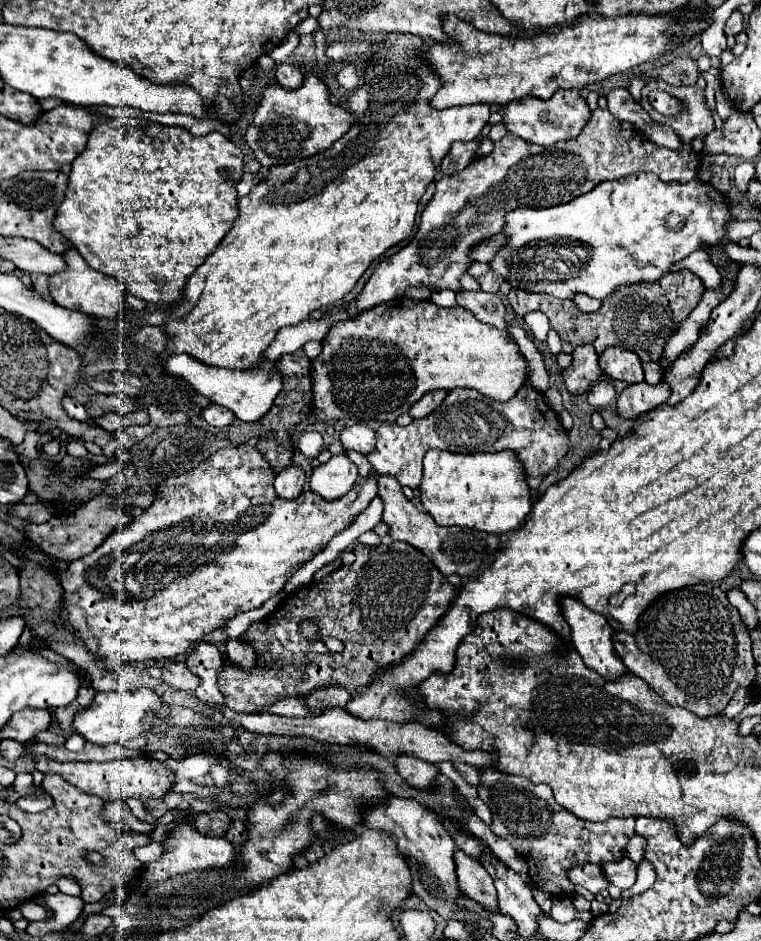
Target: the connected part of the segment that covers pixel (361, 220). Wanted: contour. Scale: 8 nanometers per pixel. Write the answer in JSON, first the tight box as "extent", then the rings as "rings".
{"extent":[164,33,490,369],"rings":[[[388,33],[380,39],[382,49],[372,53],[372,65],[364,67],[364,85],[354,89],[352,95],[348,97],[348,109],[350,113],[354,113],[356,123],[348,129],[348,133],[344,137],[340,137],[332,149],[326,149],[322,153],[316,153],[312,157],[306,157],[302,161],[294,161],[290,165],[278,165],[274,169],[270,169],[270,179],[262,181],[260,185],[256,185],[246,197],[242,197],[238,201],[240,207],[240,217],[236,219],[234,227],[224,235],[224,239],[220,241],[218,249],[196,269],[194,277],[186,283],[184,289],[184,297],[180,301],[180,305],[176,305],[172,309],[172,317],[164,323],[166,325],[166,333],[170,333],[170,349],[166,349],[164,357],[172,355],[172,353],[188,353],[194,359],[206,363],[206,365],[216,365],[216,367],[236,367],[236,369],[250,369],[254,365],[260,363],[262,353],[268,349],[268,345],[274,341],[276,333],[282,327],[292,327],[298,325],[300,321],[308,319],[308,313],[322,309],[326,305],[334,305],[338,301],[342,301],[358,283],[358,279],[364,275],[364,271],[370,267],[370,263],[380,257],[382,253],[386,253],[390,247],[394,247],[396,243],[404,241],[410,237],[414,223],[416,223],[416,211],[418,211],[418,201],[424,195],[426,187],[434,181],[436,177],[436,167],[442,163],[442,159],[450,153],[452,143],[456,141],[474,141],[476,137],[480,137],[482,129],[488,125],[490,119],[490,107],[488,105],[474,105],[474,107],[450,107],[450,109],[434,109],[430,105],[430,99],[434,97],[436,91],[440,91],[442,87],[442,79],[434,73],[432,65],[426,61],[426,51],[432,45],[428,39],[416,37],[416,35],[400,35],[400,33]]]}

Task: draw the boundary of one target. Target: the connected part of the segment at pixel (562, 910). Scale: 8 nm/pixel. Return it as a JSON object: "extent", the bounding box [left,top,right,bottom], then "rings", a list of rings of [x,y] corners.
{"extent":[552,895,594,923],"rings":[[[566,895],[566,897],[554,897],[554,901],[552,901],[552,917],[558,919],[558,921],[572,921],[572,919],[582,919],[586,923],[594,921],[592,911],[580,911],[580,909],[576,909],[570,895]]]}

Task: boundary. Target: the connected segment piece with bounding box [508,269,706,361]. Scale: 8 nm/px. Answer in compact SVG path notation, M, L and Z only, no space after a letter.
M682 269L682 271L676 271L676 273L668 273L666 277L662 277L656 283L634 283L634 285L620 287L610 297L606 297L602 301L602 307L594 313L582 313L568 299L556 299L556 297L542 295L542 293L528 293L528 291L522 291L522 289L512 289L508 293L508 301L510 301L516 317L524 317L530 311L542 311L550 319L552 329L558 331L558 335L562 339L562 349L566 353L572 353L582 343L590 343L590 345L594 345L594 349L598 353L602 353L606 347L624 347L624 349L630 349L634 353L638 353L642 361L660 361L668 337L674 335L676 329L680 327L680 323L688 319L690 311L700 303L704 291L706 291L706 287L704 287L702 279L698 275L694 275L692 271L688 271L688 269Z

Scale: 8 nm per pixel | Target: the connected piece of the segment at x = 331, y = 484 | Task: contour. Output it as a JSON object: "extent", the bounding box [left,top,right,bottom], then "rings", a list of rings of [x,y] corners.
{"extent":[310,453,358,499],"rings":[[[342,453],[330,457],[328,463],[322,463],[320,467],[314,469],[310,477],[310,487],[314,493],[326,499],[336,499],[348,493],[356,479],[358,479],[356,465],[348,459],[346,453]]]}

